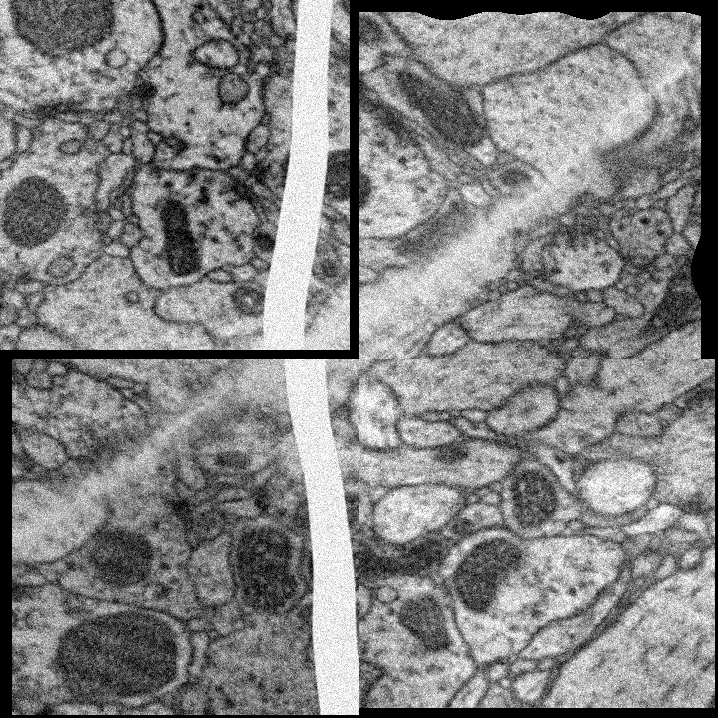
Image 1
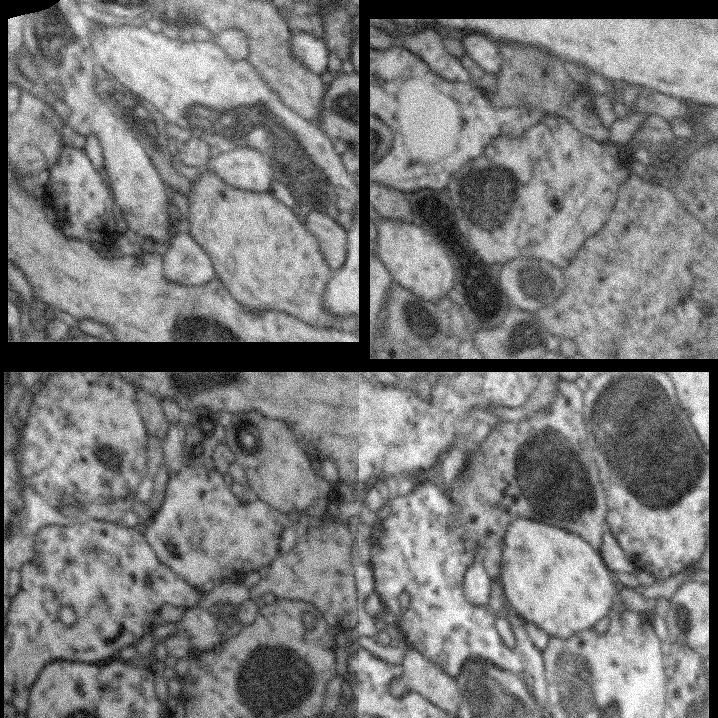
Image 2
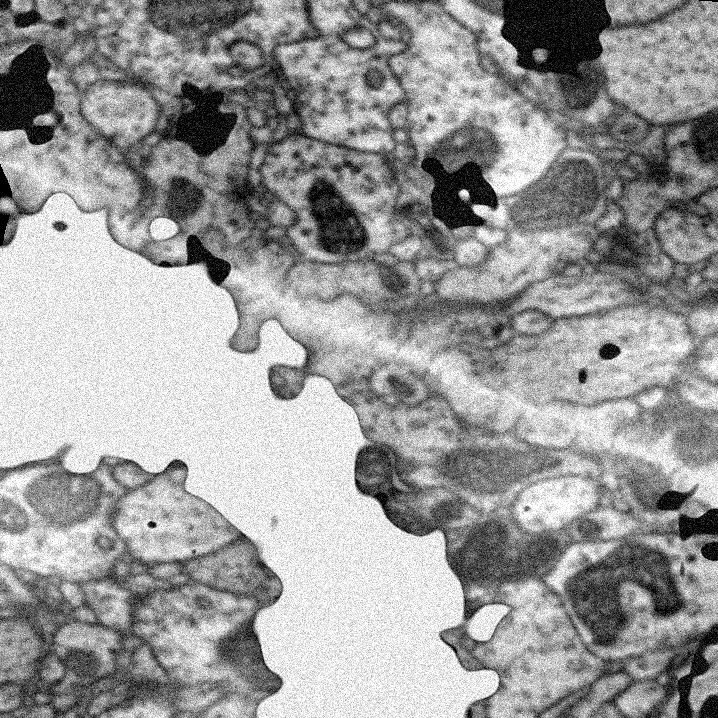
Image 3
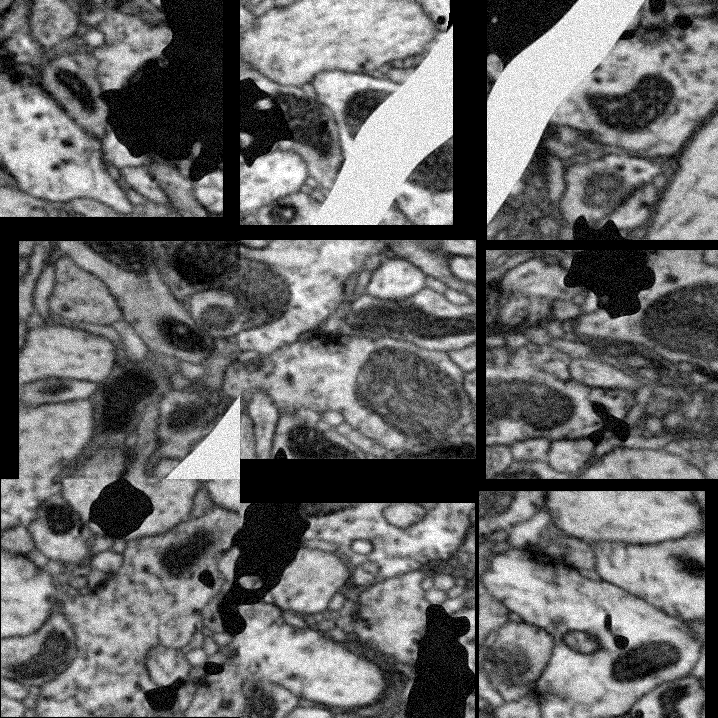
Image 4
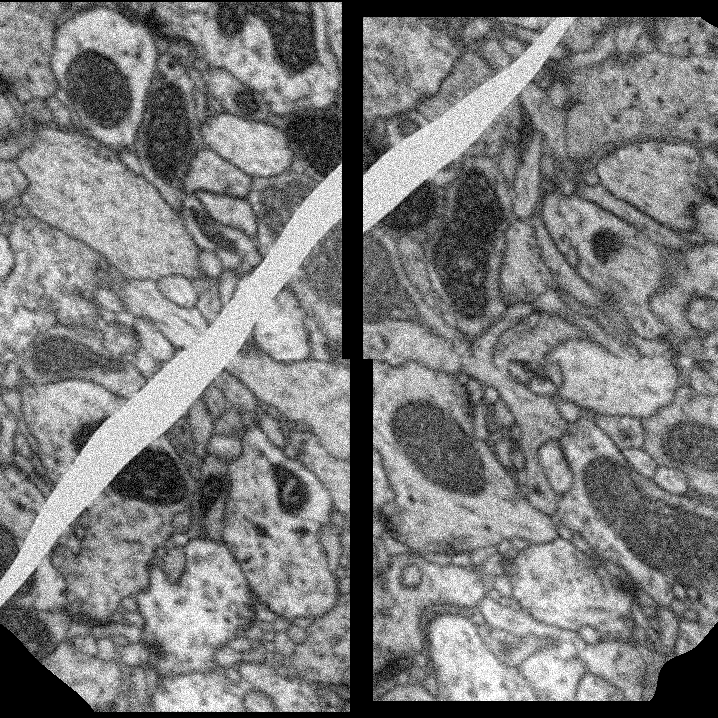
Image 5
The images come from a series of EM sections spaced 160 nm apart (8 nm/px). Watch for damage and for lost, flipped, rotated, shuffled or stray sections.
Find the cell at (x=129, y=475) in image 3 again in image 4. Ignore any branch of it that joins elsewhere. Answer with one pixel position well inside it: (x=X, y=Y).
(x=566, y=455)

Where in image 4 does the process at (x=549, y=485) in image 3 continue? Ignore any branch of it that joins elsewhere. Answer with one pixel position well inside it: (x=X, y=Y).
(x=252, y=185)

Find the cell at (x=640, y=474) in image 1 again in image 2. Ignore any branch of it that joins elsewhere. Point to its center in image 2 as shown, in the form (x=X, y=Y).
(x=313, y=52)

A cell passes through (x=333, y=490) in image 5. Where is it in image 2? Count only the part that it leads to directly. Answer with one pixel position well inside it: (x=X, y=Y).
(x=278, y=471)

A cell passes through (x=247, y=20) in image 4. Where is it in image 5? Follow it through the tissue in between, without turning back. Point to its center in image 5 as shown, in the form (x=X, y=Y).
(x=161, y=348)

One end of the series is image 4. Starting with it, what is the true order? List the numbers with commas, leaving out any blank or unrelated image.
4, 5, 3, 1, 2

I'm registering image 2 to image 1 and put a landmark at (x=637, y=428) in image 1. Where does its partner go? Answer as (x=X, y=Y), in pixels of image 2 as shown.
(x=227, y=61)

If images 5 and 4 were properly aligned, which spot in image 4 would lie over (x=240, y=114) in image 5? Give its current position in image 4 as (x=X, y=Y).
(x=271, y=203)

